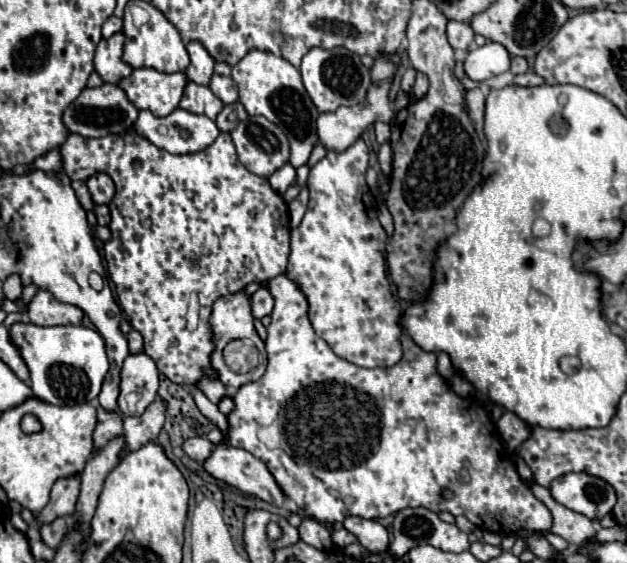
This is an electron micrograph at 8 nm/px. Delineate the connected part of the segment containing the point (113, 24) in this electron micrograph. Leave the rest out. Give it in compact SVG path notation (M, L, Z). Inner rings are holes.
M110 16L110 18L104 22L104 26L102 26L102 36L104 36L104 38L110 38L112 34L116 34L116 32L120 32L120 30L122 30L122 18Z

